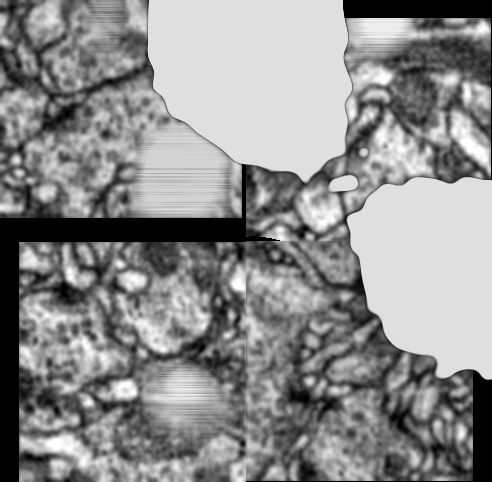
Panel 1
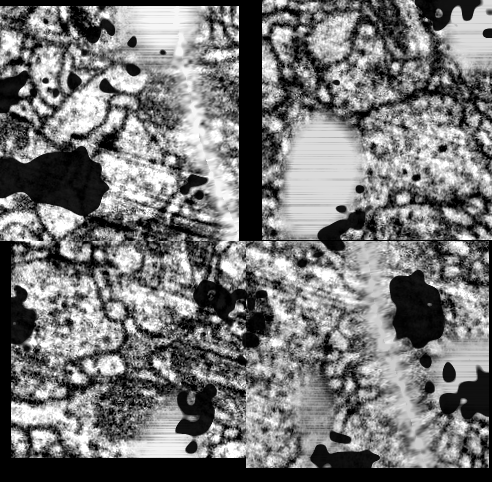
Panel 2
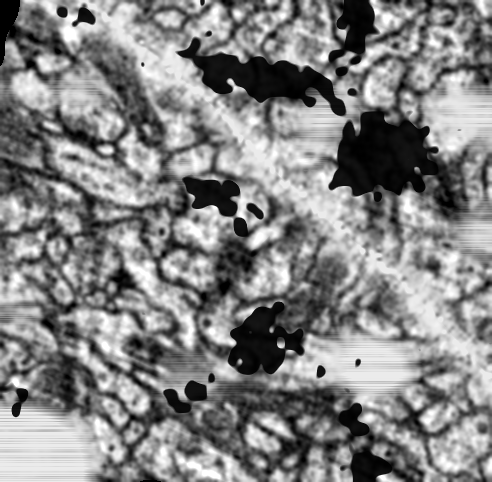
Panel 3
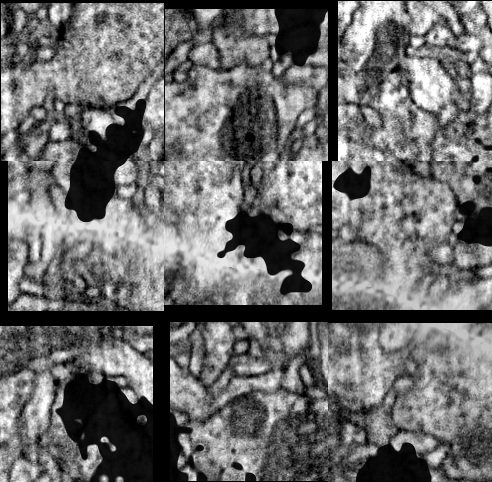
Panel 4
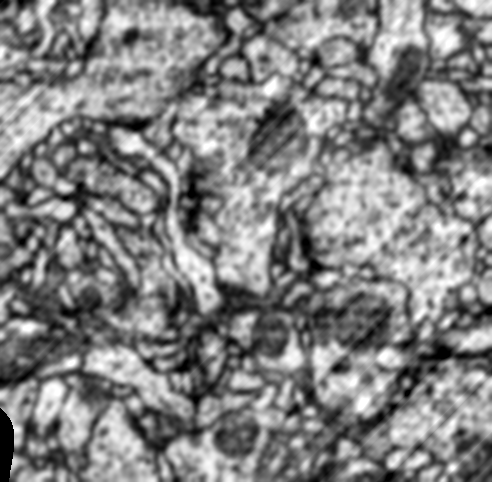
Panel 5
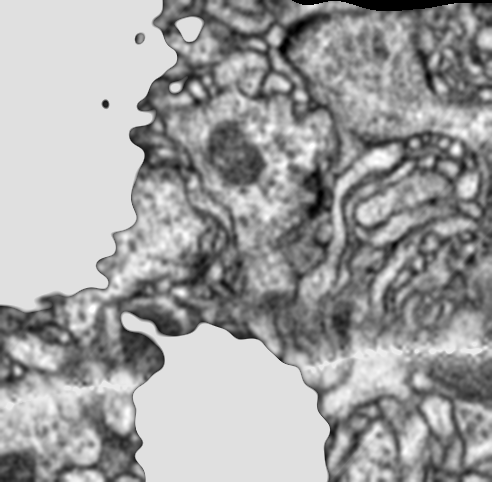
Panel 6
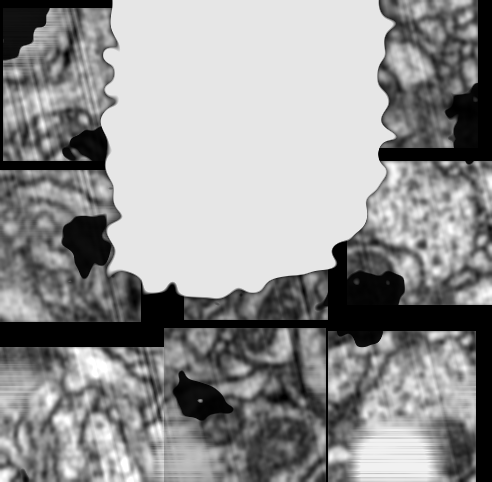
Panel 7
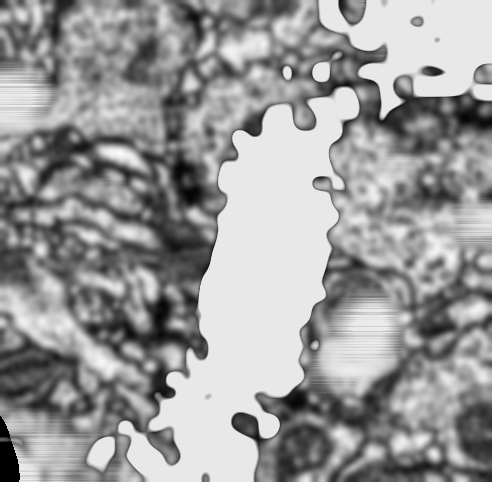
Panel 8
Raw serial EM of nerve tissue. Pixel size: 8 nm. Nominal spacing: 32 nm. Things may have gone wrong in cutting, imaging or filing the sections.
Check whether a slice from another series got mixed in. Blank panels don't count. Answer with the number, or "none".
3

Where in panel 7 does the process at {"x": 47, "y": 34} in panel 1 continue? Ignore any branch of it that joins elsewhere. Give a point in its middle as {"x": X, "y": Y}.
{"x": 411, "y": 65}

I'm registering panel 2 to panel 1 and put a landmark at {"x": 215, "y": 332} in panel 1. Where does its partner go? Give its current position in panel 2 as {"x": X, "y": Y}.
{"x": 205, "y": 313}

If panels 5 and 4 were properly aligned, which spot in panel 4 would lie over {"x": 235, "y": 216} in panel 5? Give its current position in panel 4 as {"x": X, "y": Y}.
{"x": 201, "y": 178}

